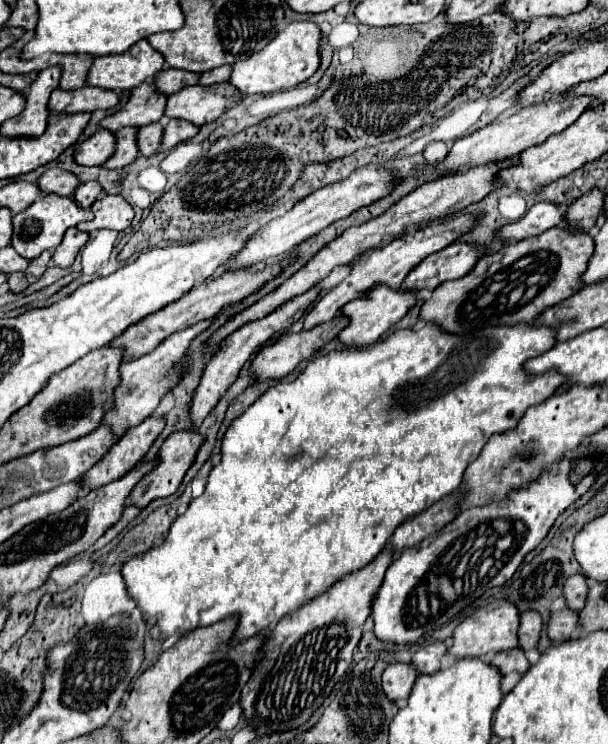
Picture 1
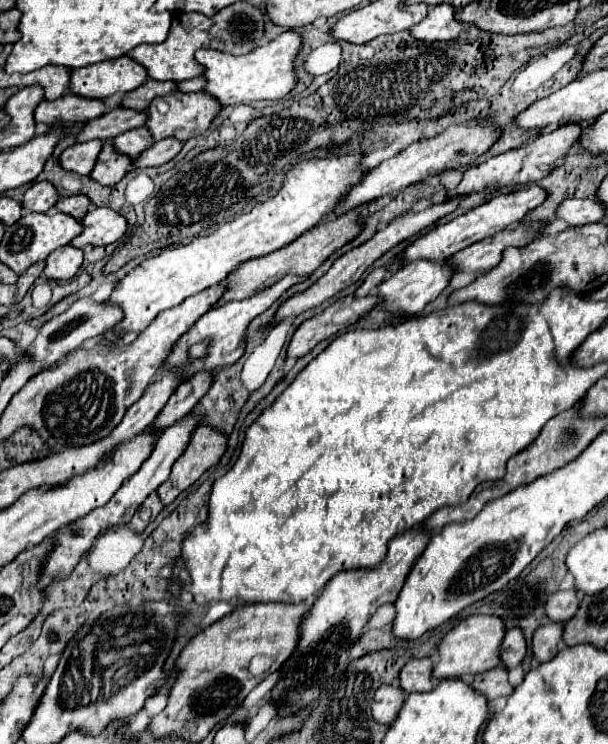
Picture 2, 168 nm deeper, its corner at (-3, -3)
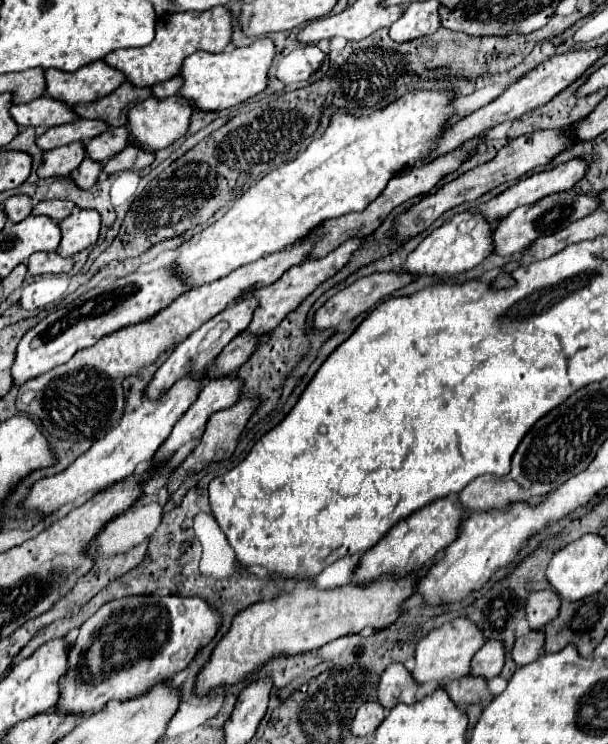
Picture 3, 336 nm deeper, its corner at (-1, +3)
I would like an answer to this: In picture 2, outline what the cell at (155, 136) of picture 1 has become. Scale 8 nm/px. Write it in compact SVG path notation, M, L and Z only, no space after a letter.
M137 127L115 137L113 143L119 153L125 153L131 159L135 159L135 155L141 155L143 151L147 151L147 147L151 147L155 141L151 139L151 133L147 131L147 127Z

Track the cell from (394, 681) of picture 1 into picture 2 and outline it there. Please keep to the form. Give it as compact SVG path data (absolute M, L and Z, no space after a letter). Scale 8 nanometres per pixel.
M383 685L375 691L375 697L373 697L373 717L379 721L379 723L385 723L385 725L391 725L403 703L405 703L405 697L403 691L399 691L399 685Z

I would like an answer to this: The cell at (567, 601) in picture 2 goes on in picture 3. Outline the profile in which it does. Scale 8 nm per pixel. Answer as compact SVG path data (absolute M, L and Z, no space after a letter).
M551 589L535 591L525 601L525 615L529 621L529 627L533 631L541 631L549 621L553 621L559 613L561 599L557 593L551 593Z

